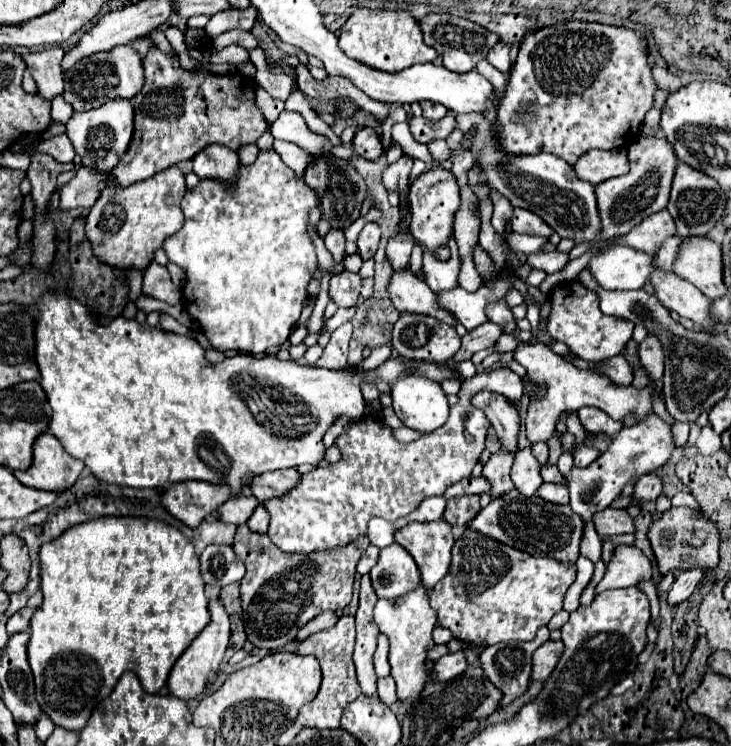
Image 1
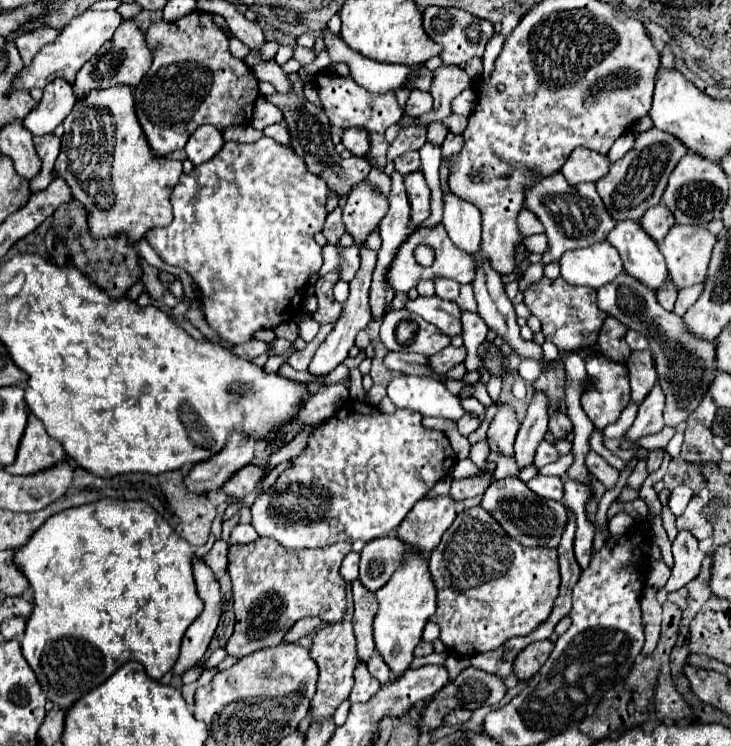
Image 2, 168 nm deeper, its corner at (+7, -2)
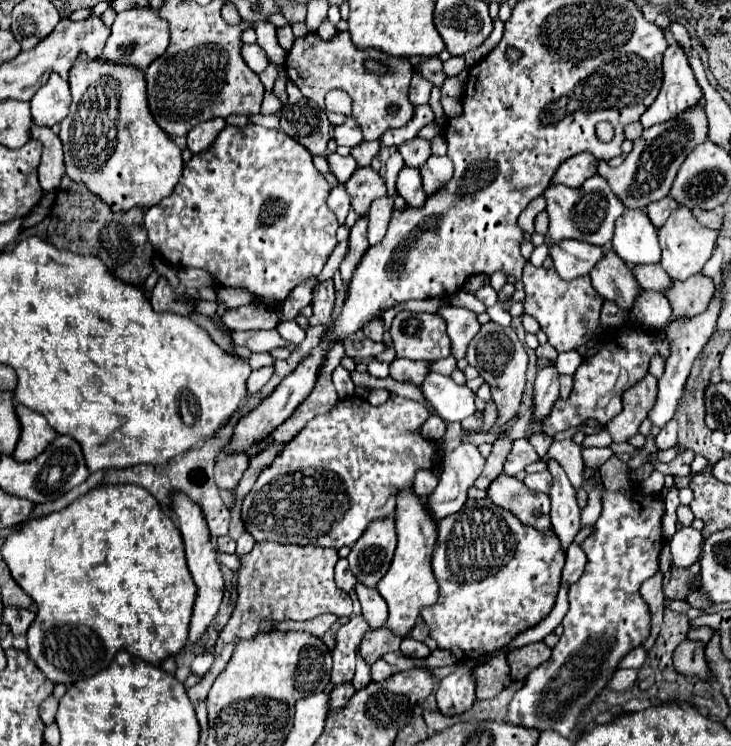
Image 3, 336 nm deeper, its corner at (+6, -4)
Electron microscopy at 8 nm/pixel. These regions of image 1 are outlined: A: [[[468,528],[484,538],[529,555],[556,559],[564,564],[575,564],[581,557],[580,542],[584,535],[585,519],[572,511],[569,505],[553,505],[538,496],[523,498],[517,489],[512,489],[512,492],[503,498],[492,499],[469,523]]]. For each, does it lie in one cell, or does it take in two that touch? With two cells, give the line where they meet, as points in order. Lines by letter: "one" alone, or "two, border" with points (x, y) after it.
A: one

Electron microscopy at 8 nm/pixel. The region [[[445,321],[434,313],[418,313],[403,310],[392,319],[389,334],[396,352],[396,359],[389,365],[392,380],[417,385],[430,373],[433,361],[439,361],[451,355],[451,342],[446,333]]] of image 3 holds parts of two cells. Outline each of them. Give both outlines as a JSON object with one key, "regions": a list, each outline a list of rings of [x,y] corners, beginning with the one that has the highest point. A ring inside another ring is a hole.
{"regions":[[[[403,310],[392,319],[389,334],[396,357],[423,362],[439,361],[451,355],[445,321],[434,313]]],[[[396,357],[389,365],[389,376],[392,380],[418,386],[430,373],[430,366],[432,366],[432,362]]]]}

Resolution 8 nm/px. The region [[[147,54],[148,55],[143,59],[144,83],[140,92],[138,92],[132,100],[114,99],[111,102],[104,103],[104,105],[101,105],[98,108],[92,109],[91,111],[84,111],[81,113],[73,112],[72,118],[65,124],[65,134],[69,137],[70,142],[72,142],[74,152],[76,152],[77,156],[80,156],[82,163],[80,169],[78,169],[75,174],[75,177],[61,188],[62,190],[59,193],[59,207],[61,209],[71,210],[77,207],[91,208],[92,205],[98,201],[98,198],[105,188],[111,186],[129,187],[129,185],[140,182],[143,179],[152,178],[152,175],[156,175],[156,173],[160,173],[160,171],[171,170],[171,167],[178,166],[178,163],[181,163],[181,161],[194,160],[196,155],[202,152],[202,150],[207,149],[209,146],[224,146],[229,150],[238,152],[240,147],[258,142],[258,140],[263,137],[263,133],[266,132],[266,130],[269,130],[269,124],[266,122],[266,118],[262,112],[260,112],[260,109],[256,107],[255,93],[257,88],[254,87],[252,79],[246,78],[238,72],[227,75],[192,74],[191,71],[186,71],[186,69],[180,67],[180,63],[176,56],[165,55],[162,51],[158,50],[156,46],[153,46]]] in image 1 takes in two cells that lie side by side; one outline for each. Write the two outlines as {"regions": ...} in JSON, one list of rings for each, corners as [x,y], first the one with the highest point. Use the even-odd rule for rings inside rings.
{"regions":[[[[153,46],[143,59],[144,83],[140,92],[135,95],[130,104],[133,107],[133,134],[129,140],[128,148],[114,168],[101,172],[93,166],[81,166],[75,177],[64,185],[60,191],[59,207],[71,210],[77,207],[91,208],[105,188],[129,187],[129,185],[152,178],[160,171],[171,170],[181,161],[194,160],[202,150],[209,146],[224,146],[229,150],[238,152],[240,147],[258,142],[263,133],[269,130],[266,118],[255,104],[255,93],[252,79],[235,72],[231,74],[192,74],[191,71],[180,67],[177,57],[168,55]]],[[[114,99],[91,111],[73,112],[72,118],[65,124],[74,152],[80,156],[81,166],[93,166],[101,172],[107,172],[117,165],[120,156],[128,148],[133,134],[133,107],[130,100]]]]}

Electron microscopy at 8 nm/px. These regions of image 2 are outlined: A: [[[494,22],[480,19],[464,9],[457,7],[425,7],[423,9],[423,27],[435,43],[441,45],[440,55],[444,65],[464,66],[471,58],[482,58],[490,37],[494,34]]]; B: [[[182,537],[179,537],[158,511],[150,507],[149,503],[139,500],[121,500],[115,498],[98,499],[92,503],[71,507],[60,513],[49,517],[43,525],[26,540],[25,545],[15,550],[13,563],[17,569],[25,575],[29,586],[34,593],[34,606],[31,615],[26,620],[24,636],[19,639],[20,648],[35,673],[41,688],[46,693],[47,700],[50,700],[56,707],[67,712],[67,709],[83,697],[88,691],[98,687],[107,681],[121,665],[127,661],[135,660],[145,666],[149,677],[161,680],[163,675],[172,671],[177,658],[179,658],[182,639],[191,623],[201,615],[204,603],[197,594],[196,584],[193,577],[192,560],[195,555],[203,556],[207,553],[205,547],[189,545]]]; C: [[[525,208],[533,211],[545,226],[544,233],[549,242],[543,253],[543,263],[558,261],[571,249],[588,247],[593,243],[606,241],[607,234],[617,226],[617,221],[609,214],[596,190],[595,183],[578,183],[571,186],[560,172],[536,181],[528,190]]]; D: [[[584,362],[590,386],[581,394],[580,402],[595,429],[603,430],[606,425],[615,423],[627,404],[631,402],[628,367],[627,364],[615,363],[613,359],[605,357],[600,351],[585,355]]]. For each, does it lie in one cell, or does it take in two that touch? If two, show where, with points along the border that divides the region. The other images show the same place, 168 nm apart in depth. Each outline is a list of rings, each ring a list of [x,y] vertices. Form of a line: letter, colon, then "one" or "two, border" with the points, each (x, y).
A: one
B: one
C: one
D: one

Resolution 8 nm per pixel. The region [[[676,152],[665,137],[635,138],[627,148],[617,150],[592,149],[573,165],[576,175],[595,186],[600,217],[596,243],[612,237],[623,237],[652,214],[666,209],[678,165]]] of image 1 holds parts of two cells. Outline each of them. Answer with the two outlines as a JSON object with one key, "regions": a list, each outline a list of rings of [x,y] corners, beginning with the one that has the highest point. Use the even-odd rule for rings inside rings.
{"regions":[[[[657,136],[635,138],[627,146],[630,172],[607,179],[595,186],[597,210],[600,217],[599,235],[596,243],[612,237],[623,237],[634,227],[650,218],[652,214],[666,209],[671,193],[671,186],[678,165],[676,152],[665,137]]],[[[627,148],[617,150],[592,149],[573,165],[576,175],[596,186],[630,172]]]]}

